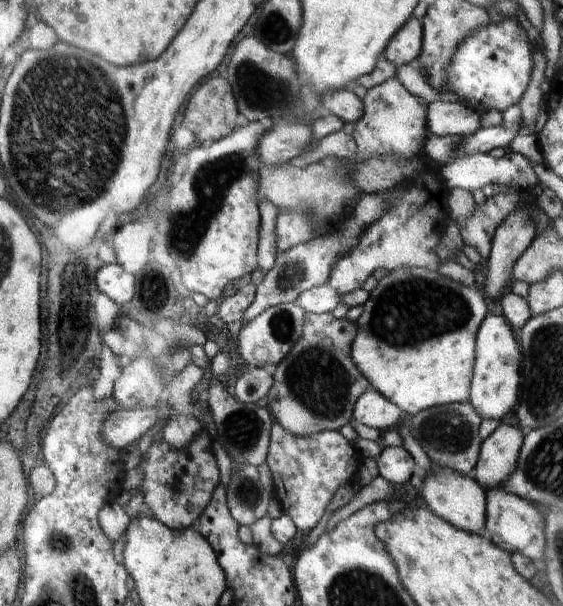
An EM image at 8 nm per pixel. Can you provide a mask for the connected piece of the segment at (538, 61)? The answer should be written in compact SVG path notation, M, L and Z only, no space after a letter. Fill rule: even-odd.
M536 51L532 54L531 80L519 100L519 109L523 127L528 128L530 135L535 134L537 118L540 113L540 101L547 93L544 87L546 58L543 52Z

